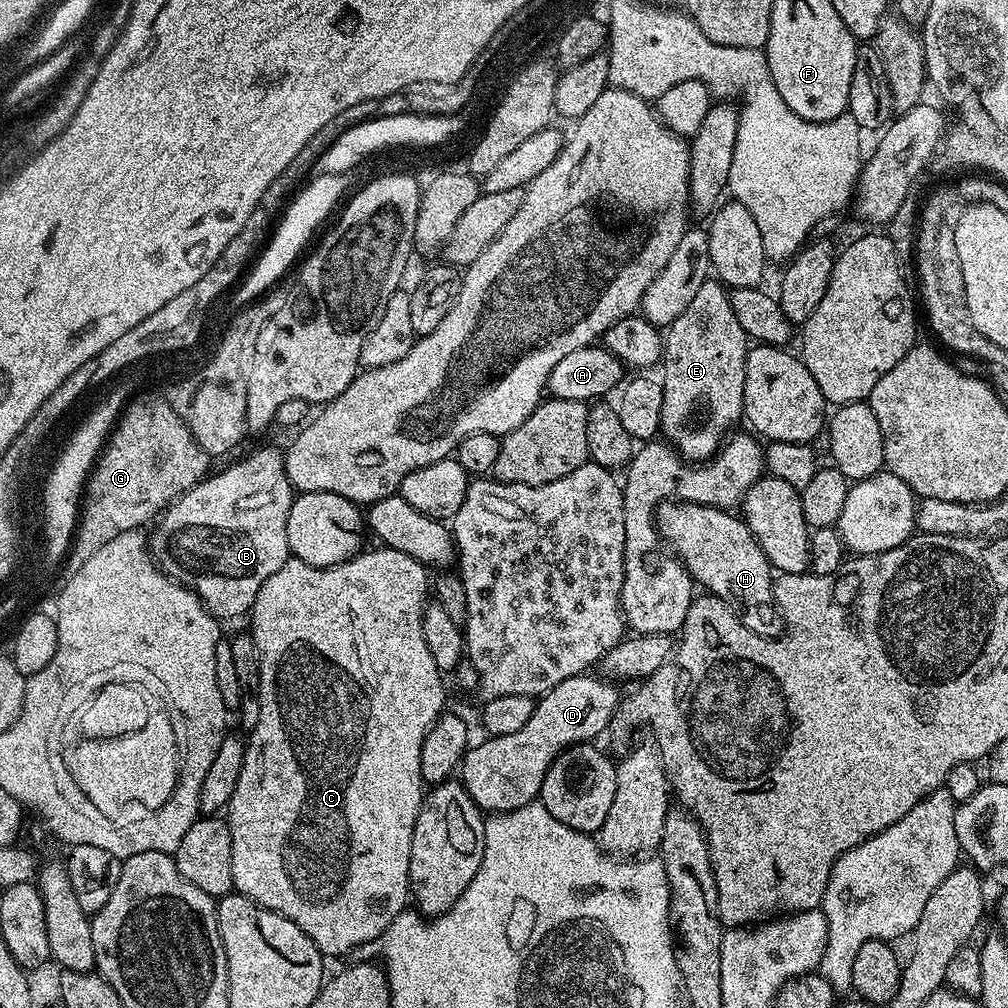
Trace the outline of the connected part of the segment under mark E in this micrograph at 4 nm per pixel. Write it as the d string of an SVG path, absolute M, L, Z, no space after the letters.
M715 278L704 280L702 286L698 286L698 294L694 294L690 306L686 306L682 314L678 314L673 324L667 325L666 335L663 337L664 397L660 432L663 439L685 460L703 462L713 459L737 427L735 424L741 423L744 414L744 383L749 347L750 337L742 330L734 314L729 289Z

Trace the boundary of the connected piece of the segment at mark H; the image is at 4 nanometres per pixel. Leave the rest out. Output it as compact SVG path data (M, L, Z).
M666 500L656 508L656 527L669 549L688 569L701 589L723 600L738 613L754 634L776 638L785 631L784 618L772 596L774 569L762 554L762 546L750 534L739 515L711 504L690 504L687 500Z

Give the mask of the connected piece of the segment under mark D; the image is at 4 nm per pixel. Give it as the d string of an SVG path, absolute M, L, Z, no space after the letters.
M596 674L566 678L566 682L558 682L554 690L536 700L536 709L526 726L514 730L514 734L488 736L480 746L469 748L458 776L481 812L513 812L533 803L539 797L546 770L550 770L558 754L575 744L595 741L595 736L609 731L612 715L622 699L622 692L616 688L613 681Z

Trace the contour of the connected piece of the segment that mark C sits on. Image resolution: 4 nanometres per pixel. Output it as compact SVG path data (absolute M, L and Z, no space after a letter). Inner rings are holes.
M375 547L361 550L346 562L329 568L315 568L289 558L282 567L274 570L274 574L270 574L270 578L266 578L266 582L262 582L262 590L258 590L250 609L250 631L260 663L258 722L247 737L242 774L238 774L234 798L230 798L226 809L232 839L235 891L258 906L294 922L294 926L310 937L316 949L328 958L347 957L358 946L378 939L382 930L386 930L386 926L390 926L390 922L405 911L407 904L404 903L409 903L410 842L414 838L414 822L418 818L420 801L426 795L420 779L422 742L430 726L446 708L445 677L440 668L434 666L434 658L426 647L426 638L422 638L422 614L424 605L430 600L429 569L410 558L410 554L402 554L402 550Z

